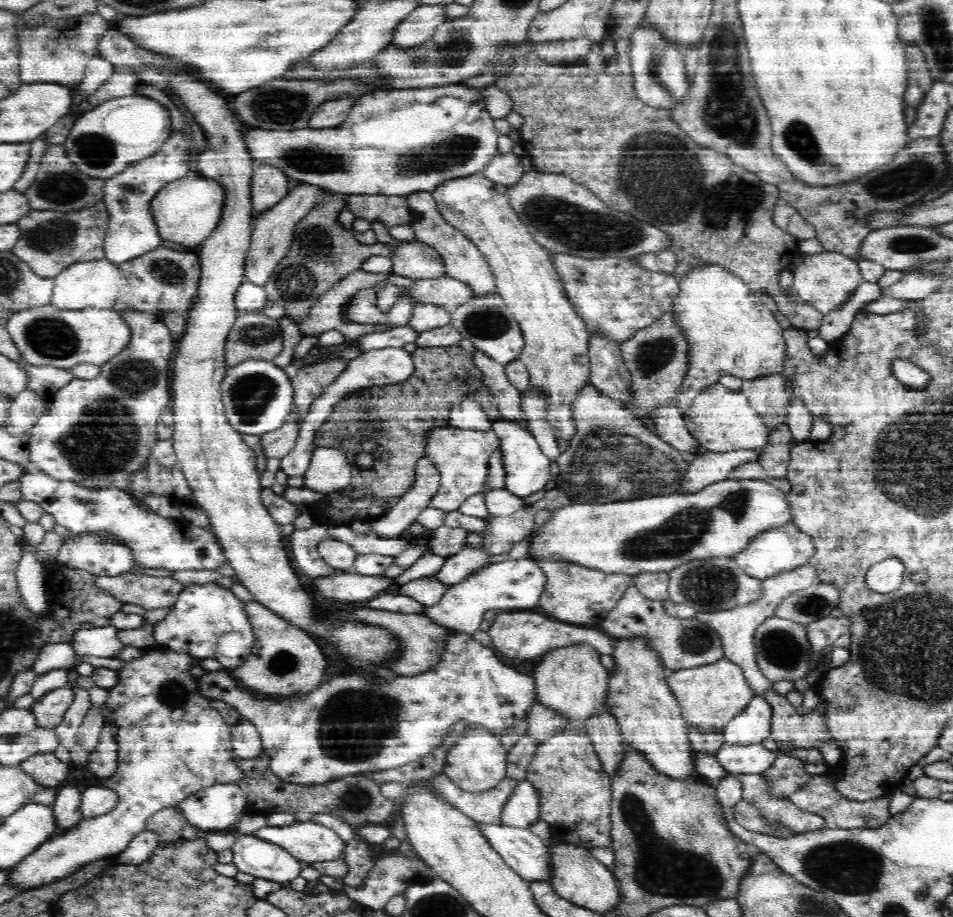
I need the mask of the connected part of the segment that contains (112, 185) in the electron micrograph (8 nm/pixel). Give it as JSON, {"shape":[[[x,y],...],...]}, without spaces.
{"shape":[[[188,126],[180,131],[172,131],[158,152],[148,158],[133,162],[112,178],[105,179],[102,204],[107,207],[110,221],[104,237],[104,249],[109,262],[119,266],[132,258],[150,252],[150,250],[162,247],[163,241],[156,223],[153,222],[149,204],[156,198],[158,191],[169,182],[184,178],[184,175],[188,174],[190,170],[188,165],[190,161],[188,148],[191,145],[190,132]]]}

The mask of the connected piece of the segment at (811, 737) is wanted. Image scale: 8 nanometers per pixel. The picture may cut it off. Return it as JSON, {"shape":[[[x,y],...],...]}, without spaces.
{"shape":[[[770,687],[763,698],[772,706],[773,726],[770,739],[778,747],[796,746],[818,750],[822,744],[832,742],[832,736],[825,727],[822,706],[818,706],[810,715],[802,717],[787,702],[787,698]]]}

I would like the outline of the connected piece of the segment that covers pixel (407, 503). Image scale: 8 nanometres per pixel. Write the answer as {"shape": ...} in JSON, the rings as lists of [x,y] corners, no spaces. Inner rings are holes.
{"shape":[[[426,456],[416,465],[416,479],[413,487],[398,498],[398,502],[383,515],[370,521],[369,525],[381,537],[399,537],[408,529],[413,520],[428,507],[428,503],[440,487],[440,473]]]}

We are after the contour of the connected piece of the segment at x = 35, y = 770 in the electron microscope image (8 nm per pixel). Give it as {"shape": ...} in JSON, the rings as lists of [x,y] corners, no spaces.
{"shape":[[[55,753],[30,756],[22,762],[20,768],[44,787],[58,789],[70,780],[69,764],[60,761]]]}

